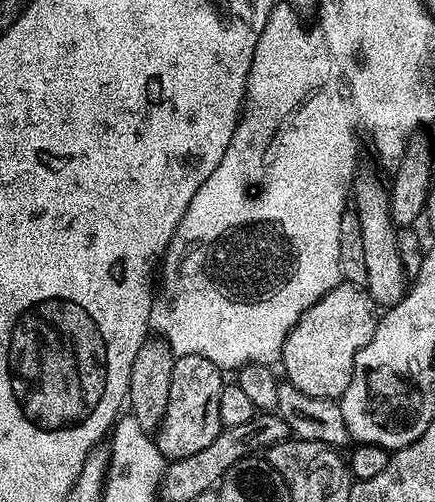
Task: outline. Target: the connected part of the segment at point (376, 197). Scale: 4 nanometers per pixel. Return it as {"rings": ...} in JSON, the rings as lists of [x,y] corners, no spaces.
{"rings":[[[375,175],[356,178],[353,183],[353,210],[360,219],[362,248],[365,251],[366,276],[368,281],[365,290],[380,308],[386,309],[403,300],[409,286],[409,275],[406,275],[405,265],[399,253],[399,236],[395,225],[391,222],[391,208],[389,206],[389,187],[382,183]]]}

